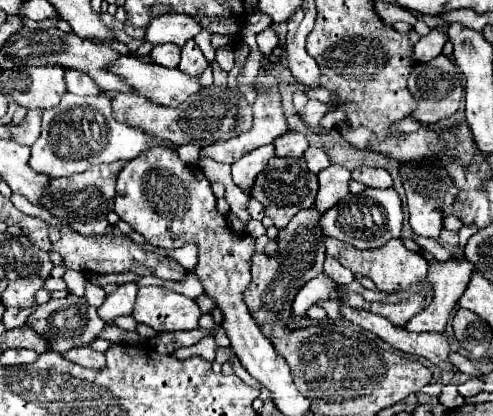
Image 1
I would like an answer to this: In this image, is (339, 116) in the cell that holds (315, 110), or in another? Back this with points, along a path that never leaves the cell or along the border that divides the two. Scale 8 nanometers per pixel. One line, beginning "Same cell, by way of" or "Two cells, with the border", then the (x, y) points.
Two cells, with the border (323, 129), (322, 126), (320, 126), (321, 119), (330, 111), (331, 107)

